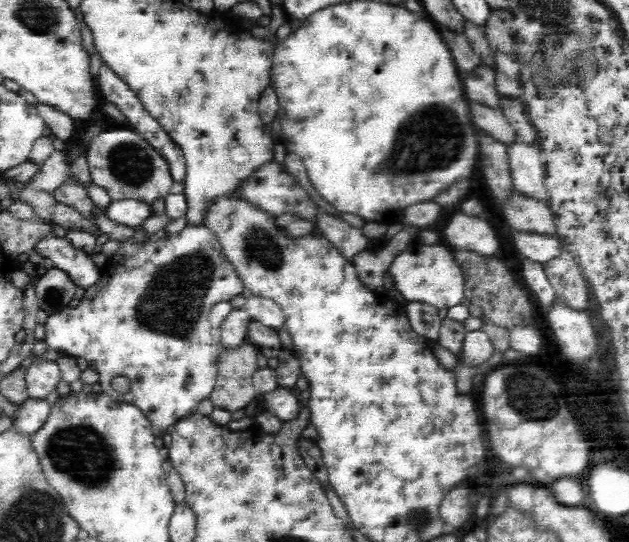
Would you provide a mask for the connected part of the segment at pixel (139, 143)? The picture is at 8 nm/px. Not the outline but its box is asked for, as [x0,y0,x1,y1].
[86,127,174,205]

